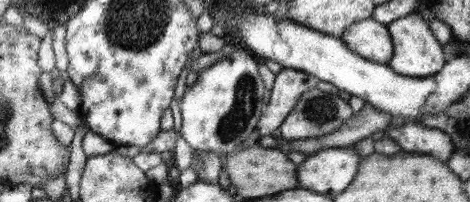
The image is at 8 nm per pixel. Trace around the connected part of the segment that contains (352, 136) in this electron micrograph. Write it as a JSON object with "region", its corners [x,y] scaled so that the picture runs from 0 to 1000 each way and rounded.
{"region":[[[777,505],[774,530],[738,589],[717,649],[668,683],[589,703],[587,738],[598,752],[645,752],[649,767],[681,757],[694,733],[747,728],[766,693],[789,678],[804,644],[819,644],[834,574],[806,554],[791,515]]]}

